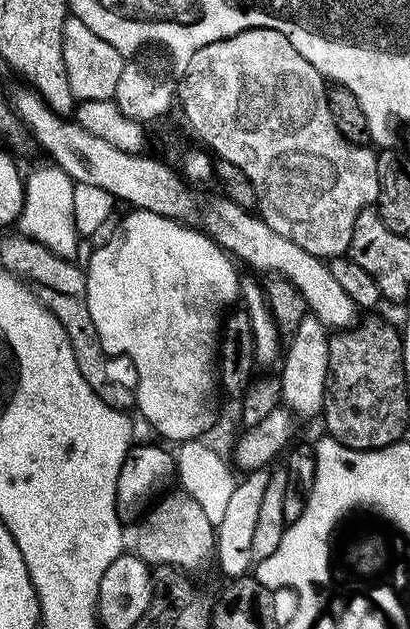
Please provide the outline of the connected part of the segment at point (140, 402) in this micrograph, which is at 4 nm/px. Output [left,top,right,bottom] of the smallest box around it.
[85,210,241,442]

